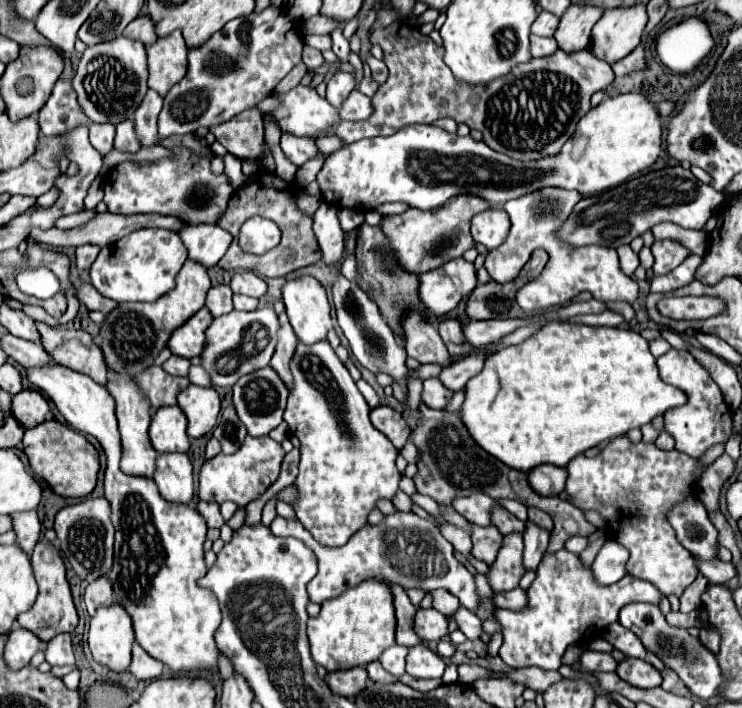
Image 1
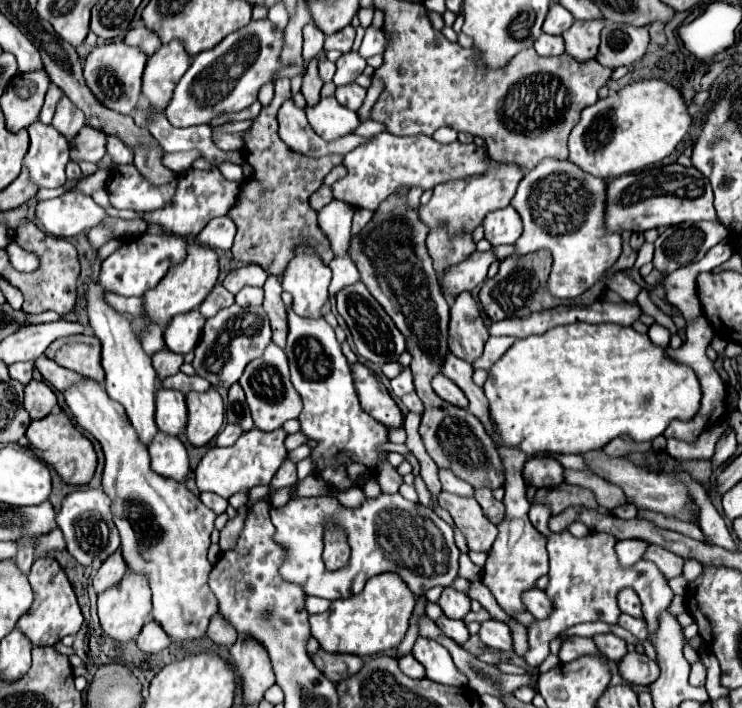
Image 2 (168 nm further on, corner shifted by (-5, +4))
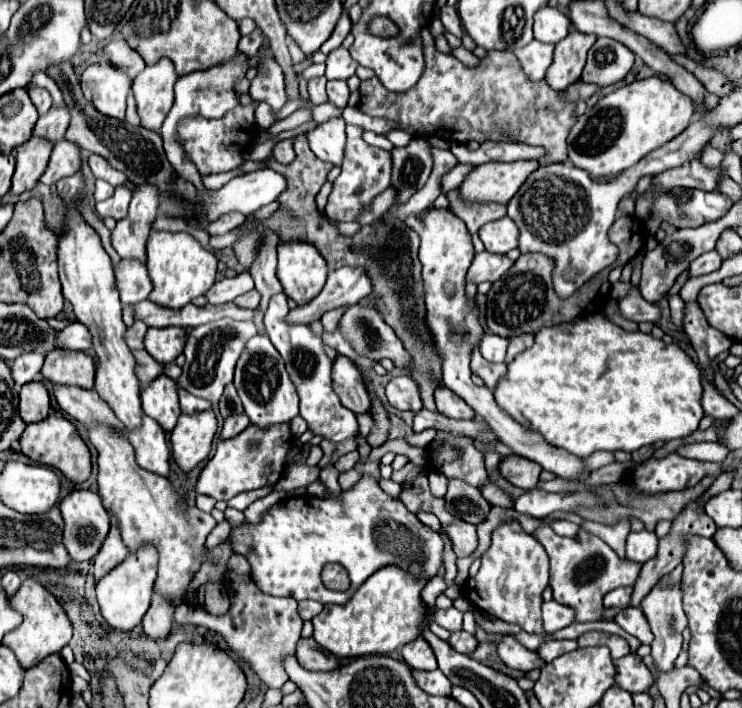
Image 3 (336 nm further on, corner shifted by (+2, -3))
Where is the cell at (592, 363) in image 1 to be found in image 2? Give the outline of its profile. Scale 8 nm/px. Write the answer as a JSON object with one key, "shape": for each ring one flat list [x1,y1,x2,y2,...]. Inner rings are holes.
{"shape":[[586,322,550,328,542,336,516,340,490,368,484,394,490,400,490,416,502,442,520,448,528,456,538,452,582,454,600,450,618,436,628,436,634,442,652,442,672,420,692,420,700,410,702,398,694,370,670,358,666,348,652,344,648,334,640,334,632,326]]}

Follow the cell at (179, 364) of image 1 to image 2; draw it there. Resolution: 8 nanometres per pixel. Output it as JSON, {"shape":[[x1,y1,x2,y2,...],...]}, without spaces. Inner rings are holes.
{"shape":[[160,350,156,354,152,354,152,366,156,370,156,378,162,382,164,378,180,372,180,366,182,366,184,358,180,354,174,354,170,350]]}

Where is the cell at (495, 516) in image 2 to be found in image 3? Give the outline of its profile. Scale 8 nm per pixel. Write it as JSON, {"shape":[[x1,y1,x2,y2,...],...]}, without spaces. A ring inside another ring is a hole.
{"shape":[[449,481,449,491,445,495,447,501,447,509,459,517,463,517,465,521,479,525,481,521,485,521,491,505,483,499,481,491,467,485,465,481]]}

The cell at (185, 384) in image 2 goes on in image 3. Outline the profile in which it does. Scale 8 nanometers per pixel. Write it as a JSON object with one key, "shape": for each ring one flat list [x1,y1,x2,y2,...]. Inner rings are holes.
{"shape":[[177,387,177,393,179,393,179,401,181,401,181,411,183,413,199,413,199,411,211,409,209,401,199,399,199,397,187,393,183,387]]}

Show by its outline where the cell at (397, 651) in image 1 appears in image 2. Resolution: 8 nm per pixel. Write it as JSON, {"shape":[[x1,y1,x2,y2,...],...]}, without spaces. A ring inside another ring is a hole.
{"shape":[[406,654,406,656,402,656,400,658,400,666,402,666,402,672,406,674,406,676,410,676,410,678,424,678,426,676,426,672,424,672,424,666,412,656,412,654]]}

